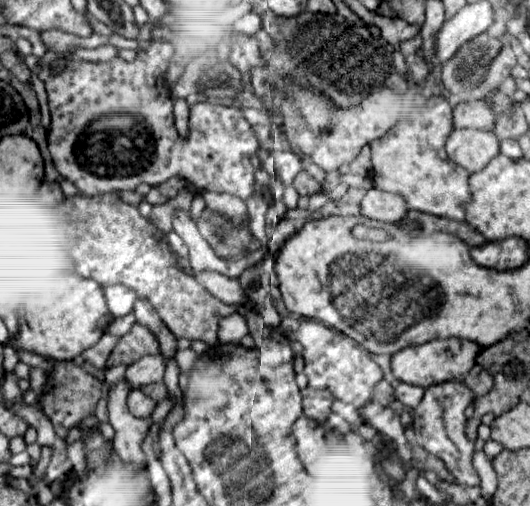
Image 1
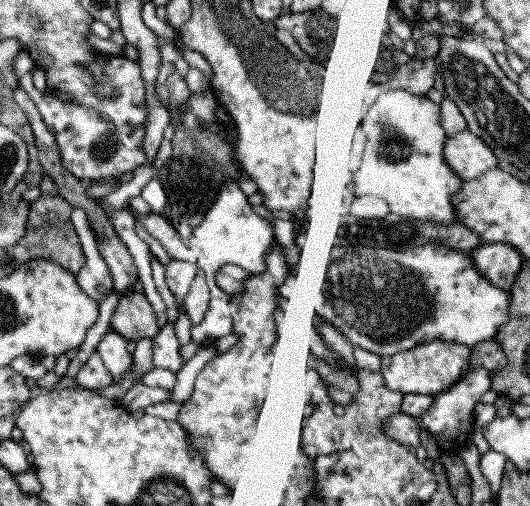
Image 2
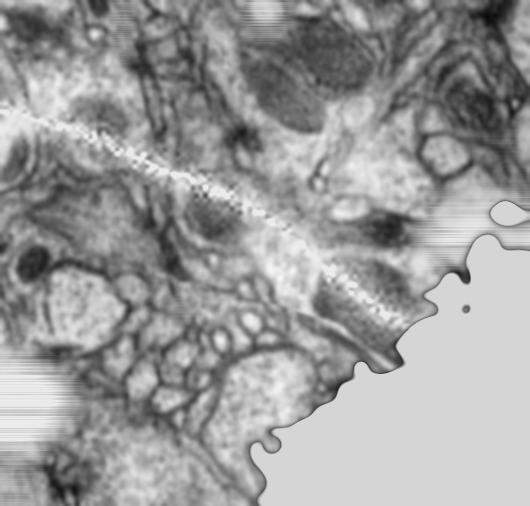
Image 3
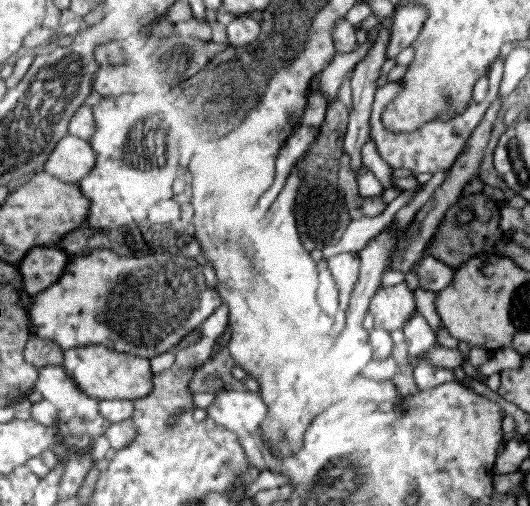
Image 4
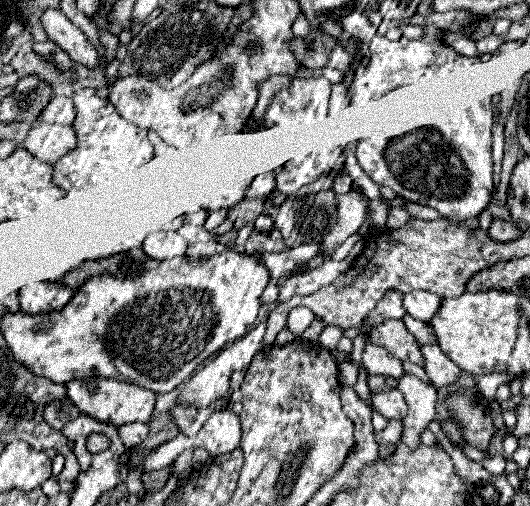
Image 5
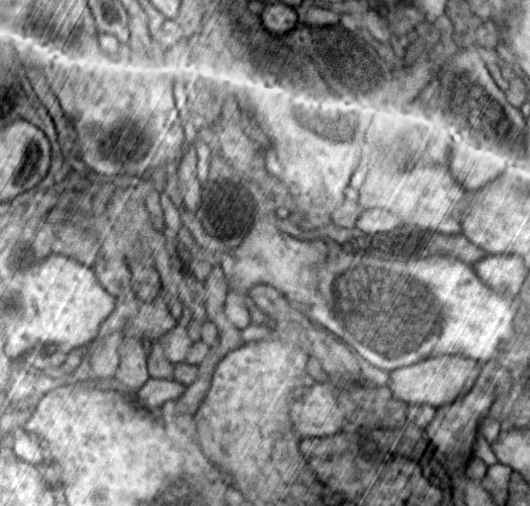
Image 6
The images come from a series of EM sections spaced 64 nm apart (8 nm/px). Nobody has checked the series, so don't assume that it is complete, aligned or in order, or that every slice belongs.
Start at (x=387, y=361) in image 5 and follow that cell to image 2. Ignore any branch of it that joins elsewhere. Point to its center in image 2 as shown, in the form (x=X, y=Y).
(x=167, y=349)

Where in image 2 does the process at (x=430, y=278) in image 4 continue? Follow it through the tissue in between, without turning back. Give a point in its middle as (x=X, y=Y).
(x=96, y=279)

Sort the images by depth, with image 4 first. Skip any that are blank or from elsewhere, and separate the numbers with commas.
4, 2, 6, 3, 5, 1

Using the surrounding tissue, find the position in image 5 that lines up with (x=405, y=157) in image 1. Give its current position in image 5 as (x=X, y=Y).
(x=114, y=146)

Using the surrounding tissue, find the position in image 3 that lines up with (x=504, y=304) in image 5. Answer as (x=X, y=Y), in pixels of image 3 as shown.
(x=61, y=282)

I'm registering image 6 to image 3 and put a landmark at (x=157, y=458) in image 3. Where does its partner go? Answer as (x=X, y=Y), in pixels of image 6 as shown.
(x=145, y=452)

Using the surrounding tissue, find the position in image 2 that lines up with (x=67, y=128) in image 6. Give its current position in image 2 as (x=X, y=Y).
(x=46, y=133)

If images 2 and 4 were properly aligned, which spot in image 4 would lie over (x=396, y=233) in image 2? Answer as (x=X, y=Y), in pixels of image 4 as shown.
(x=135, y=237)

